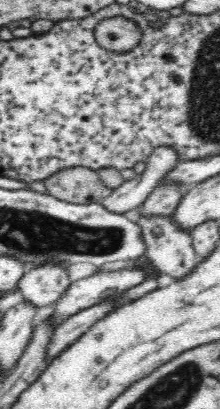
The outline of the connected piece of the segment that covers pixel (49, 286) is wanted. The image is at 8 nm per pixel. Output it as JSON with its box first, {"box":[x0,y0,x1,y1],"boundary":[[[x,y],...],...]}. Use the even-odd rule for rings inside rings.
{"box":[17,264,69,310],"boundary":[[[49,264],[29,268],[19,281],[17,290],[21,292],[23,300],[31,302],[37,310],[59,300],[69,285],[67,267]]]}

